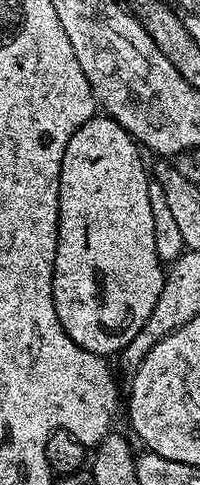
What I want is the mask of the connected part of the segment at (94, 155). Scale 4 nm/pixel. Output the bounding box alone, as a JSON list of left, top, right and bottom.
[53,113,165,357]

